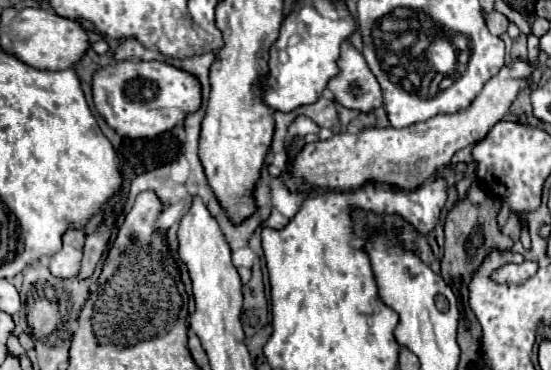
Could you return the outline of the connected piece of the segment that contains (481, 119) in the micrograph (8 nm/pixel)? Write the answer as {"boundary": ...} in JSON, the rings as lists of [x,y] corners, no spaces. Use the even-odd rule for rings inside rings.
{"boundary":[[[515,61],[505,65],[493,79],[489,79],[473,103],[463,111],[449,115],[443,113],[403,129],[365,129],[357,135],[337,133],[327,141],[317,139],[297,153],[295,161],[285,173],[285,183],[291,191],[309,191],[311,187],[359,189],[367,183],[383,183],[401,191],[413,191],[435,179],[437,171],[451,161],[455,151],[481,141],[489,129],[505,117],[519,91],[529,83],[529,75],[529,63]]]}

